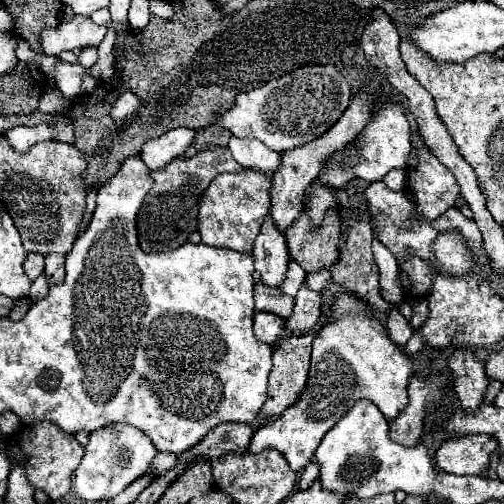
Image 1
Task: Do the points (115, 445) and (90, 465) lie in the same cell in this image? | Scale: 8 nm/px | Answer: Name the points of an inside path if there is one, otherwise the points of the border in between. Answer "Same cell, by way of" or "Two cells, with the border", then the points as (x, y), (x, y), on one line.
Same cell, by way of (107, 462)

